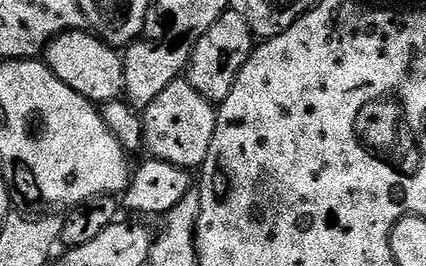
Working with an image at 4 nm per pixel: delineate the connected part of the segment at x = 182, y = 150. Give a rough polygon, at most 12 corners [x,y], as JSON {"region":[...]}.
{"region":[[186,79],[142,110],[143,149],[198,170],[216,106]]}

